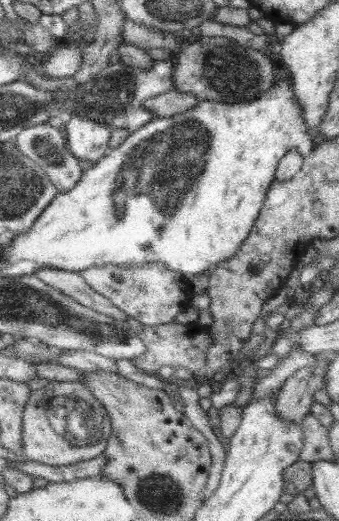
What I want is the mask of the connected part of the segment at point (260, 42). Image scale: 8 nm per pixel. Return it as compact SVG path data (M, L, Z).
M213 19L203 20L193 32L198 37L190 38L189 44L174 56L177 90L199 100L234 103L256 99L275 81L275 63L262 53L268 45L266 34L254 35L246 26L222 24Z

